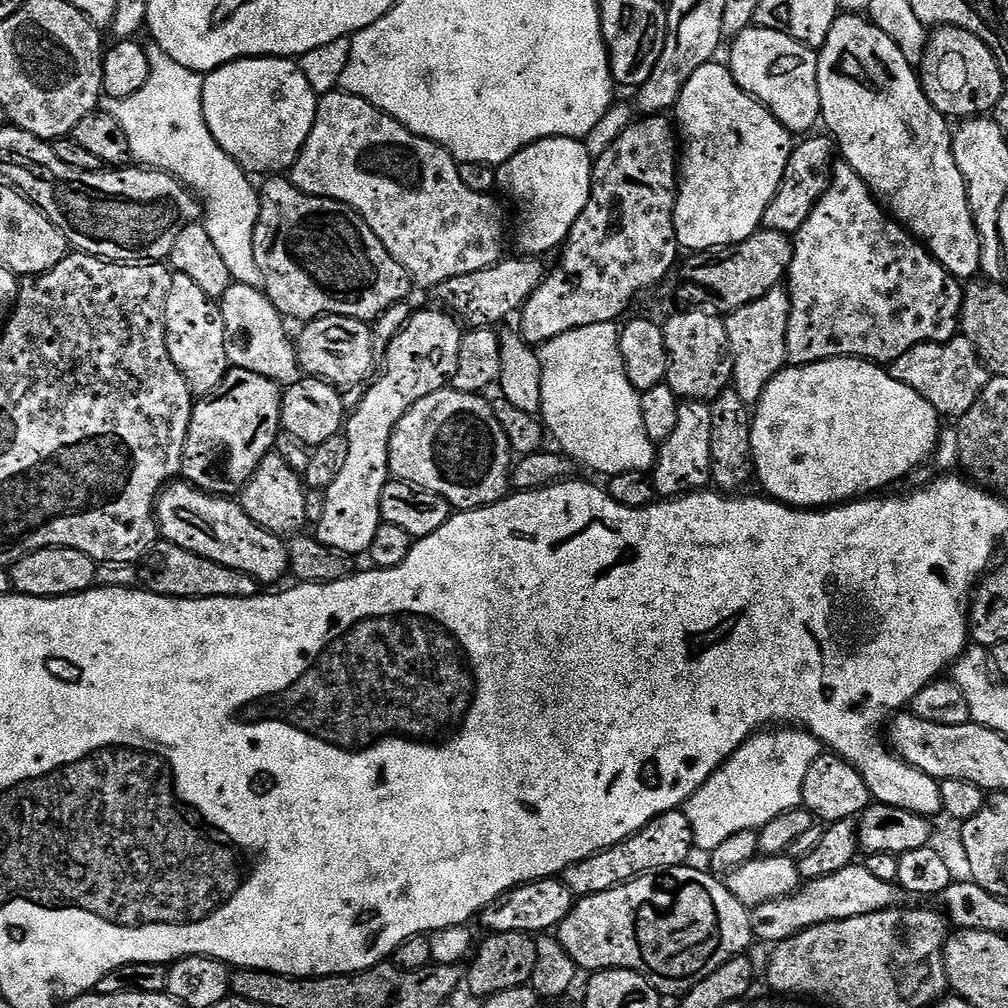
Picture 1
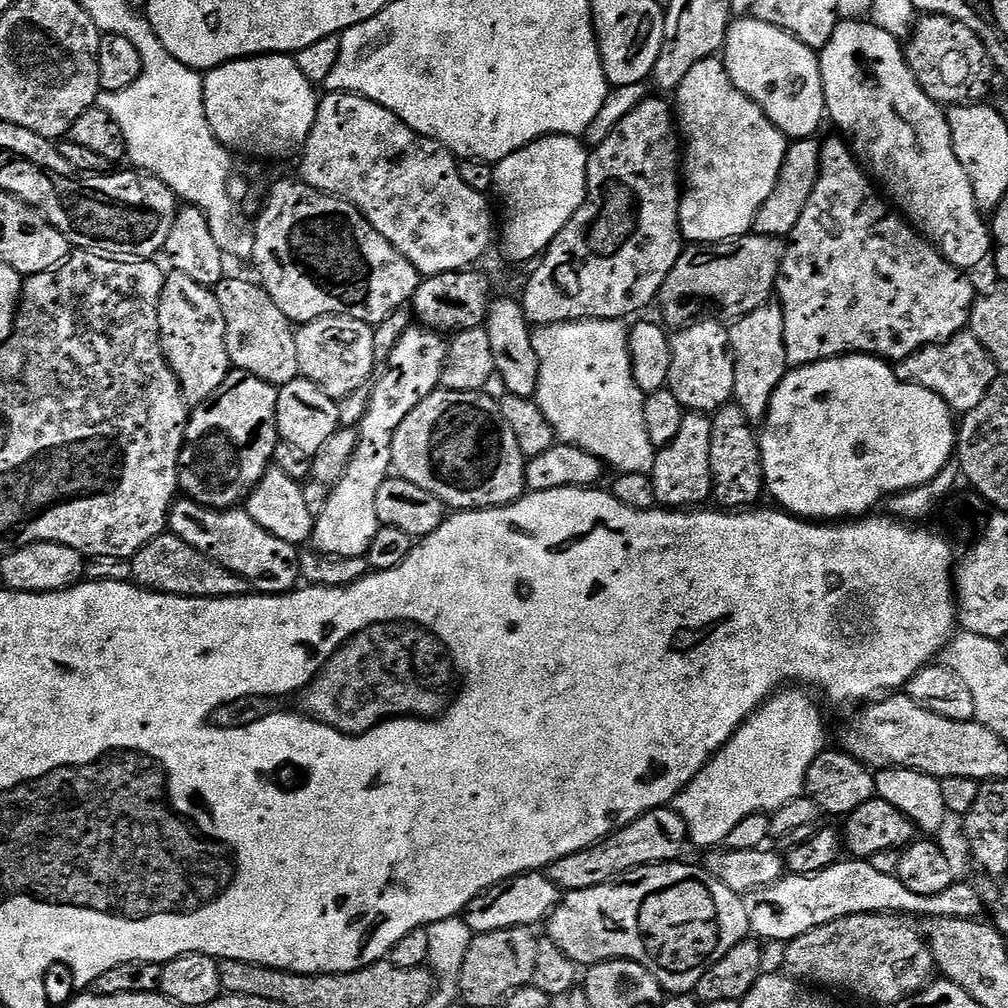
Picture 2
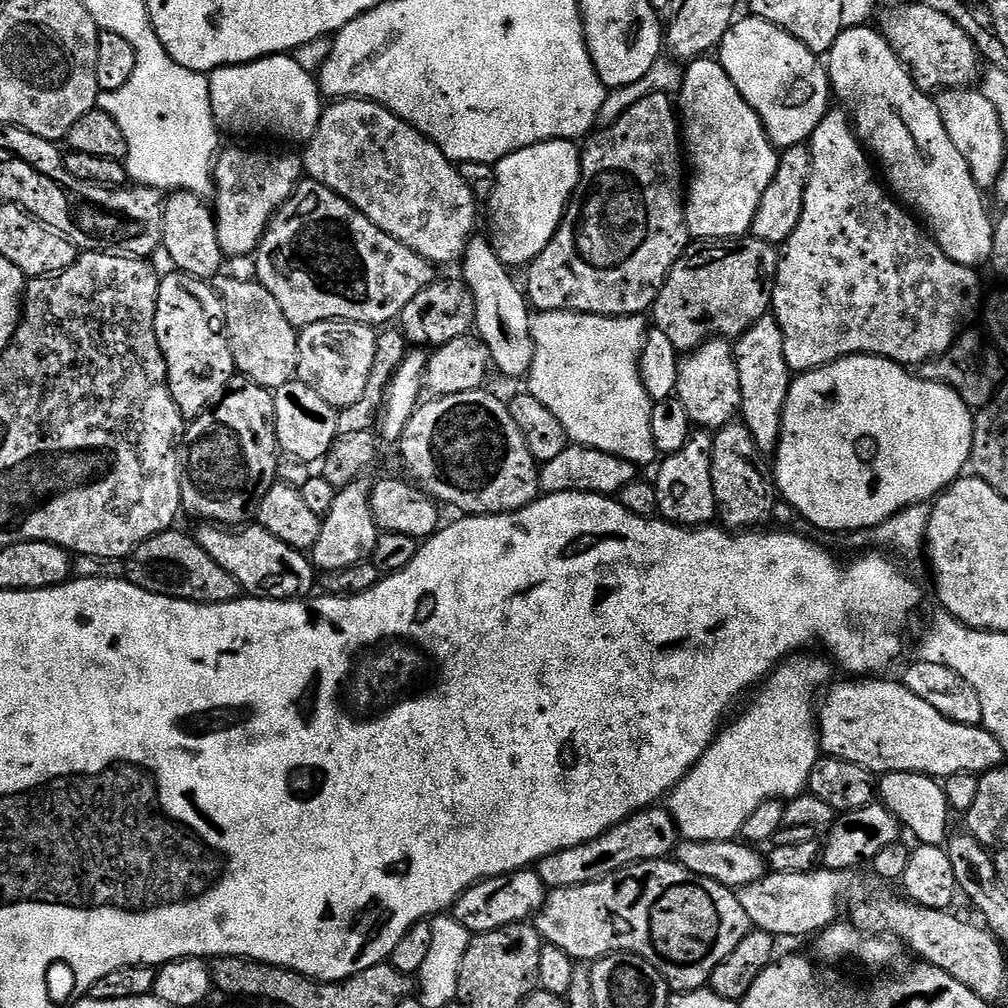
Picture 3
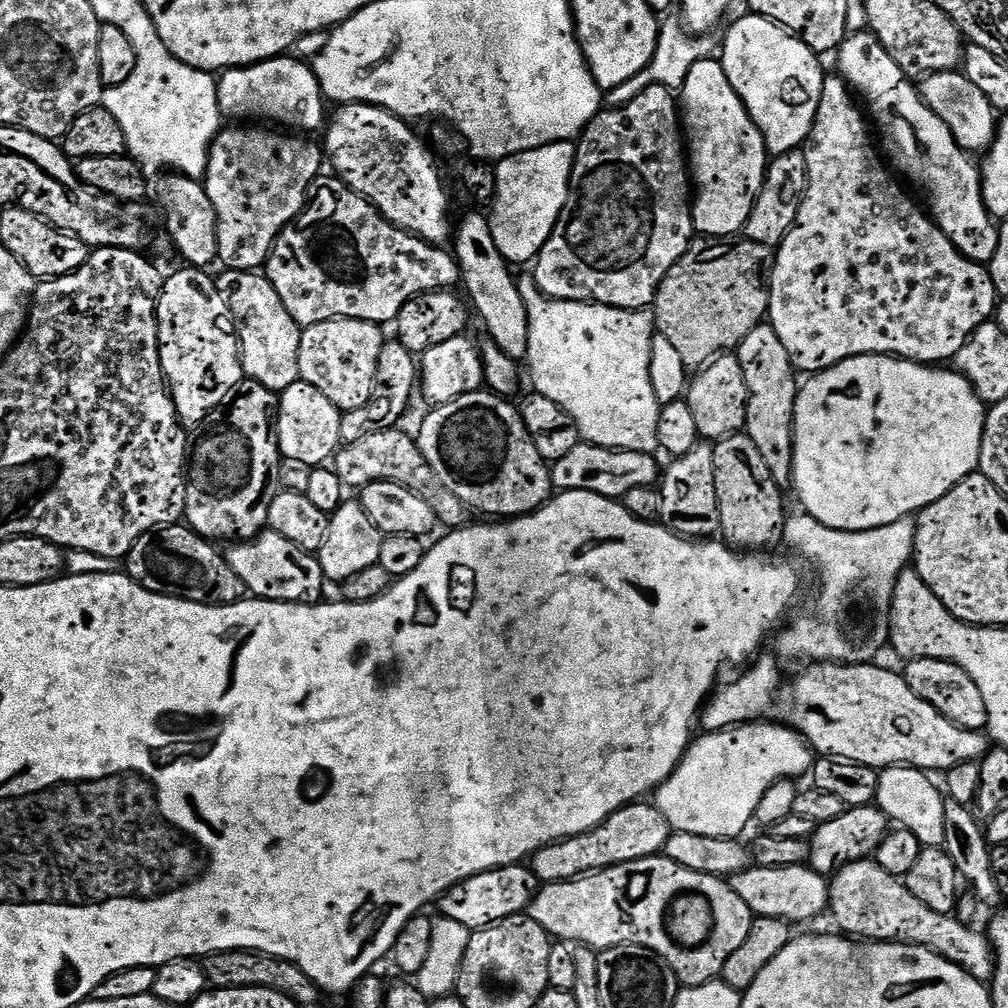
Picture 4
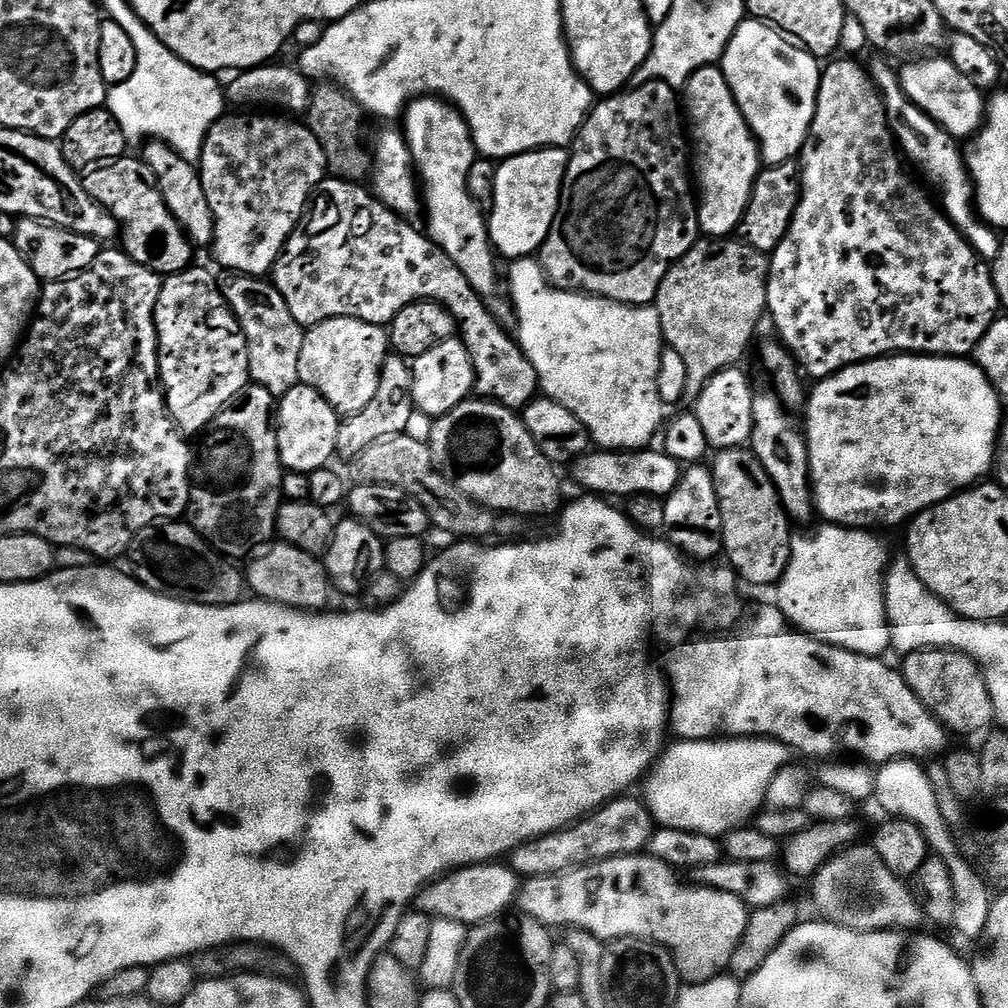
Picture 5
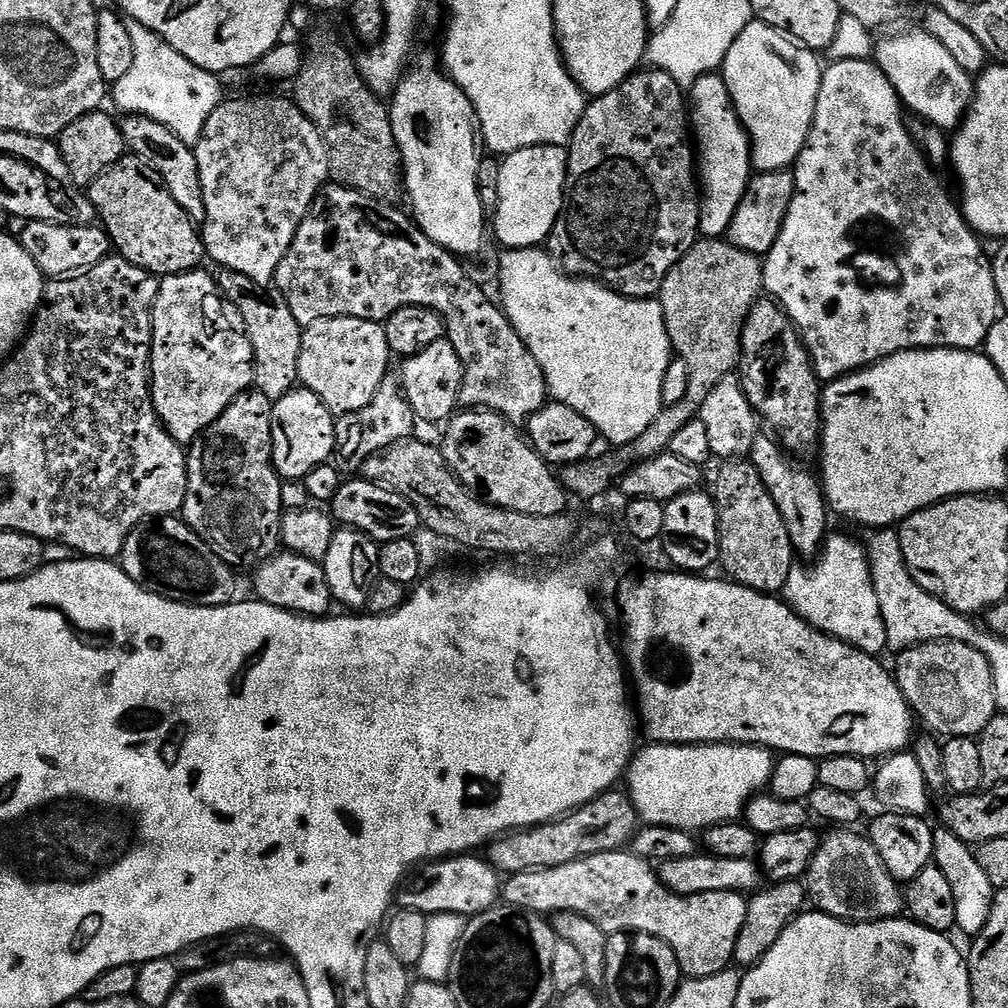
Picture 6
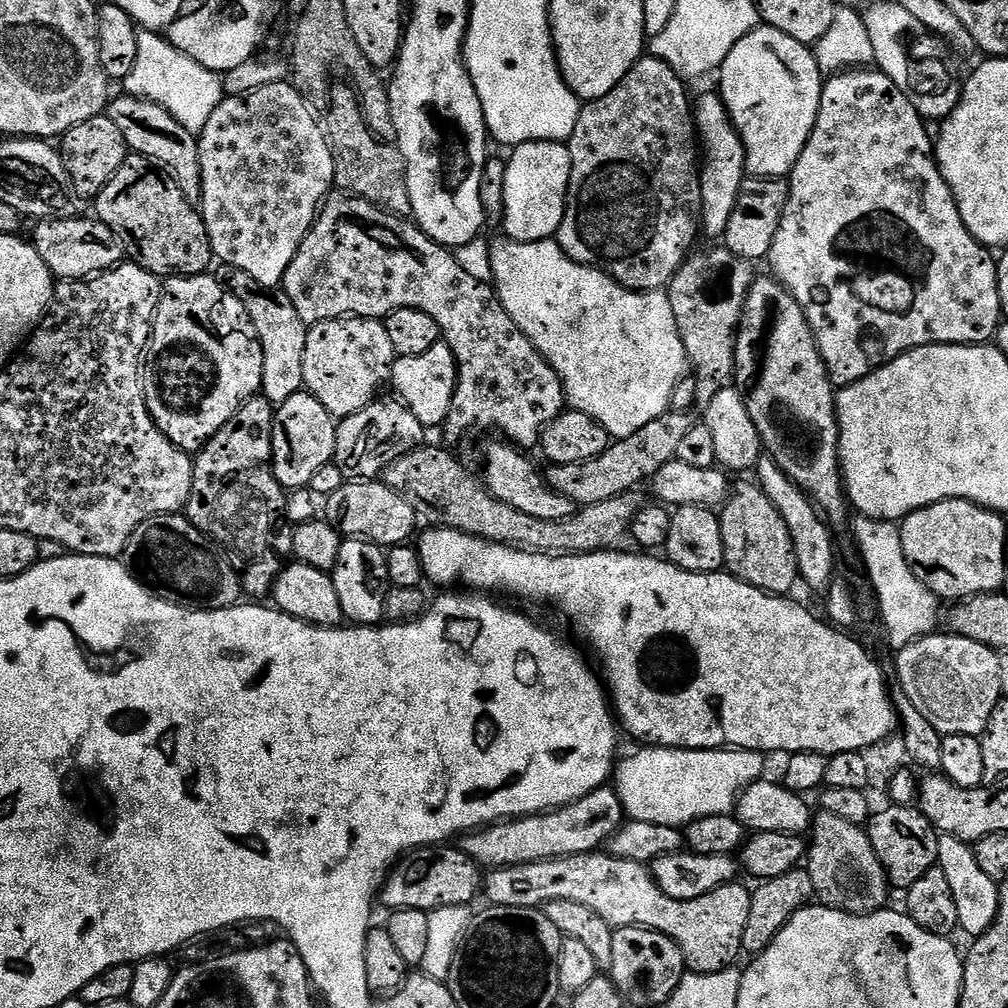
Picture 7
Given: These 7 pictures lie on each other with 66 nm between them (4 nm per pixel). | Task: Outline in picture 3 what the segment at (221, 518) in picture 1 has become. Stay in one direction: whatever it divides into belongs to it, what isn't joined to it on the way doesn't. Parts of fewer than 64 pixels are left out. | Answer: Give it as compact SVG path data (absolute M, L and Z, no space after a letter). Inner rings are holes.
M204 522L199 525L200 529L194 532L198 546L232 575L240 583L241 589L249 597L258 600L298 600L313 595L312 587L315 589L318 584L318 572L311 559L305 553L298 551L294 546L282 542L282 538L274 538L270 530L259 526L244 526L239 530L225 530L221 525L211 522Z

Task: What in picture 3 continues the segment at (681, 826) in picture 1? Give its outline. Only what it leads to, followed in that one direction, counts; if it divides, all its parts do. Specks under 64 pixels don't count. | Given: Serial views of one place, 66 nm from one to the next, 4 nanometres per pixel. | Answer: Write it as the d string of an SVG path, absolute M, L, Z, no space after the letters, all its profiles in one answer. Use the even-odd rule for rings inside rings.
M649 806L643 808L641 812L634 813L633 816L627 816L623 822L614 825L590 842L563 848L554 854L546 854L546 858L536 861L534 870L548 890L586 886L618 870L629 868L631 864L671 857L680 839L680 830L667 807Z

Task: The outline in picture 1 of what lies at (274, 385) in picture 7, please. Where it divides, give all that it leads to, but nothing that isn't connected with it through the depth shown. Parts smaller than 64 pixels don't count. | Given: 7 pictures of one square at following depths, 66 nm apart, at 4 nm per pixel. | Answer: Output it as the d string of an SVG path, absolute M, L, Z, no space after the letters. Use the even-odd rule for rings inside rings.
M233 282L218 303L224 323L226 354L231 367L250 370L250 374L262 374L262 378L270 378L281 386L297 384L301 380L296 345L293 337L288 337L285 317L281 316L263 290Z

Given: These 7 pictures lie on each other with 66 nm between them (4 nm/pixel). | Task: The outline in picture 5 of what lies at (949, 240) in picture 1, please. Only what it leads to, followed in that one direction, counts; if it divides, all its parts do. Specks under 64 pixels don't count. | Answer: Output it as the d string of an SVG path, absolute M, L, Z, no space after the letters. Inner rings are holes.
M880 60L870 64L870 75L884 97L884 108L888 111L888 123L893 137L898 141L899 151L909 161L912 159L920 167L921 174L932 183L931 191L938 197L938 203L944 215L967 238L968 245L982 259L989 262L996 260L1001 237L997 229L985 224L977 213L976 189L972 186L972 177L968 174L966 156L961 145L956 137L950 135L942 126L938 126L938 122L934 122L923 110L908 101L900 88L899 75L894 68L892 72L890 65L883 64L883 62L888 62Z

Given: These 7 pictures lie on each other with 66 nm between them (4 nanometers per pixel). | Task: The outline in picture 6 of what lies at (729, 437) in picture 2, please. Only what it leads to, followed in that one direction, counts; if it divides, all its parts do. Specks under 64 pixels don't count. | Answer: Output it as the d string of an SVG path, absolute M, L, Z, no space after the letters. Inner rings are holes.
M748 458L730 460L719 467L714 499L720 512L720 560L728 560L727 575L737 584L759 589L771 580L787 580L789 570L794 567L793 557L788 555L792 552L792 543L790 534L786 534L782 514L778 514L778 506L774 506L774 498L770 498L770 490L766 490L766 482L762 482L758 470ZM783 552L789 557L772 560ZM764 556L768 560L764 560Z

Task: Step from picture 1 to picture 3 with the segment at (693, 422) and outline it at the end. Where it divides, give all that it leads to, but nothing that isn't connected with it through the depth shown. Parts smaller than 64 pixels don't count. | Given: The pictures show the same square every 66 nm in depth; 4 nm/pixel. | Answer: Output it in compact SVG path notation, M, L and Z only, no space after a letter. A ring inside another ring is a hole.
M693 431L682 450L672 456L664 456L659 461L660 473L654 477L654 483L658 494L659 515L663 519L685 528L708 526L717 519L714 482L710 478L712 438L711 431Z

